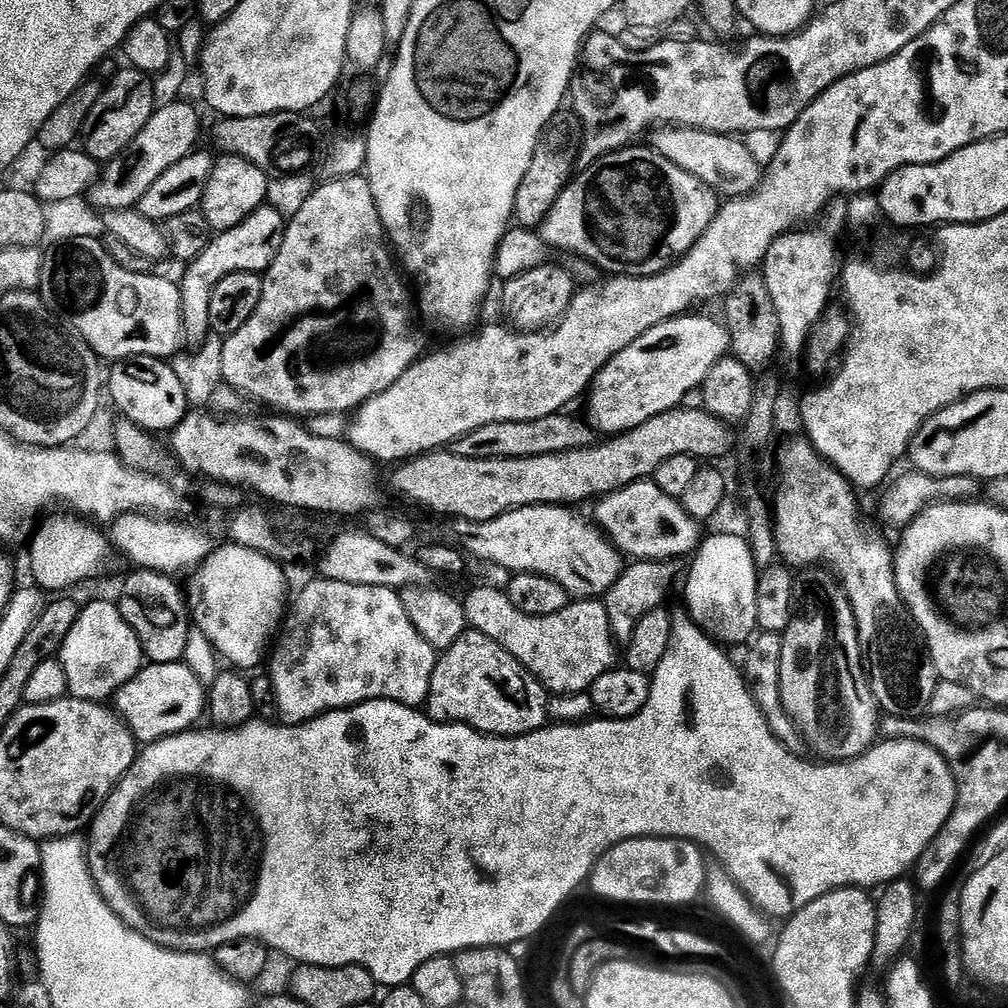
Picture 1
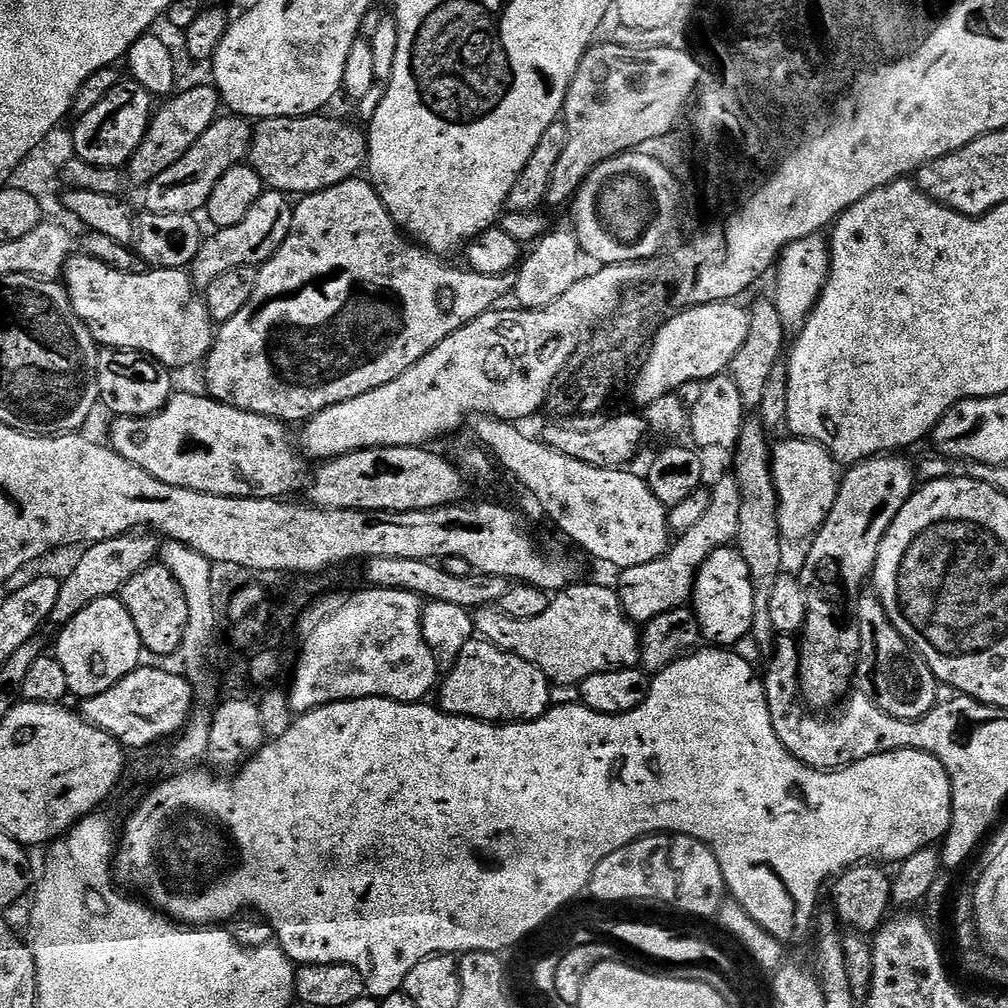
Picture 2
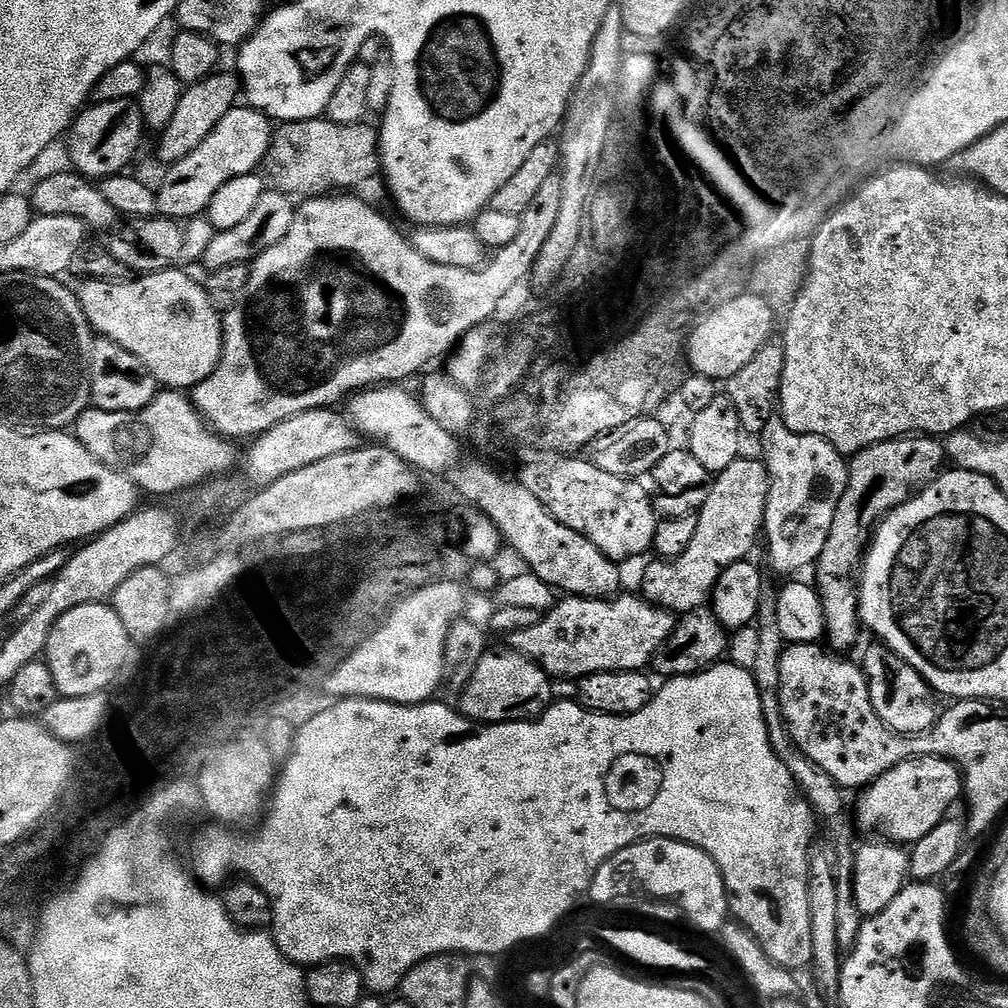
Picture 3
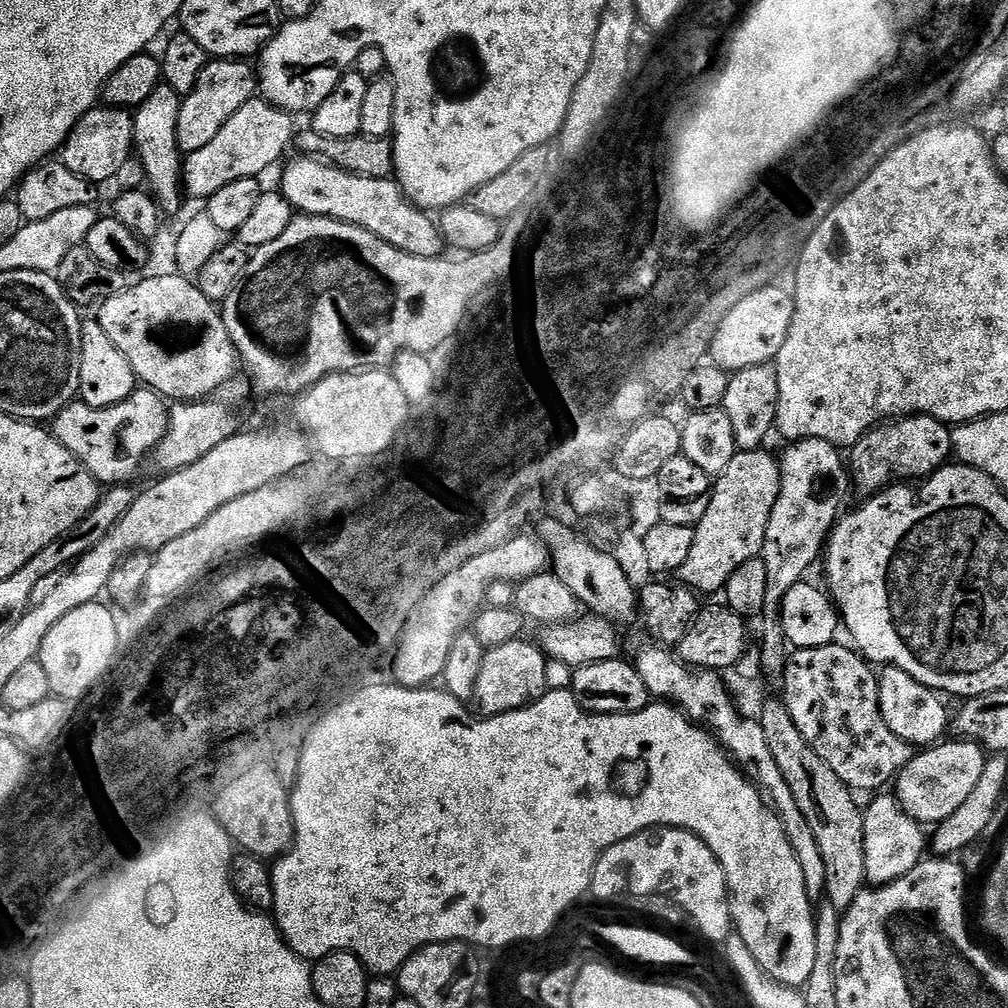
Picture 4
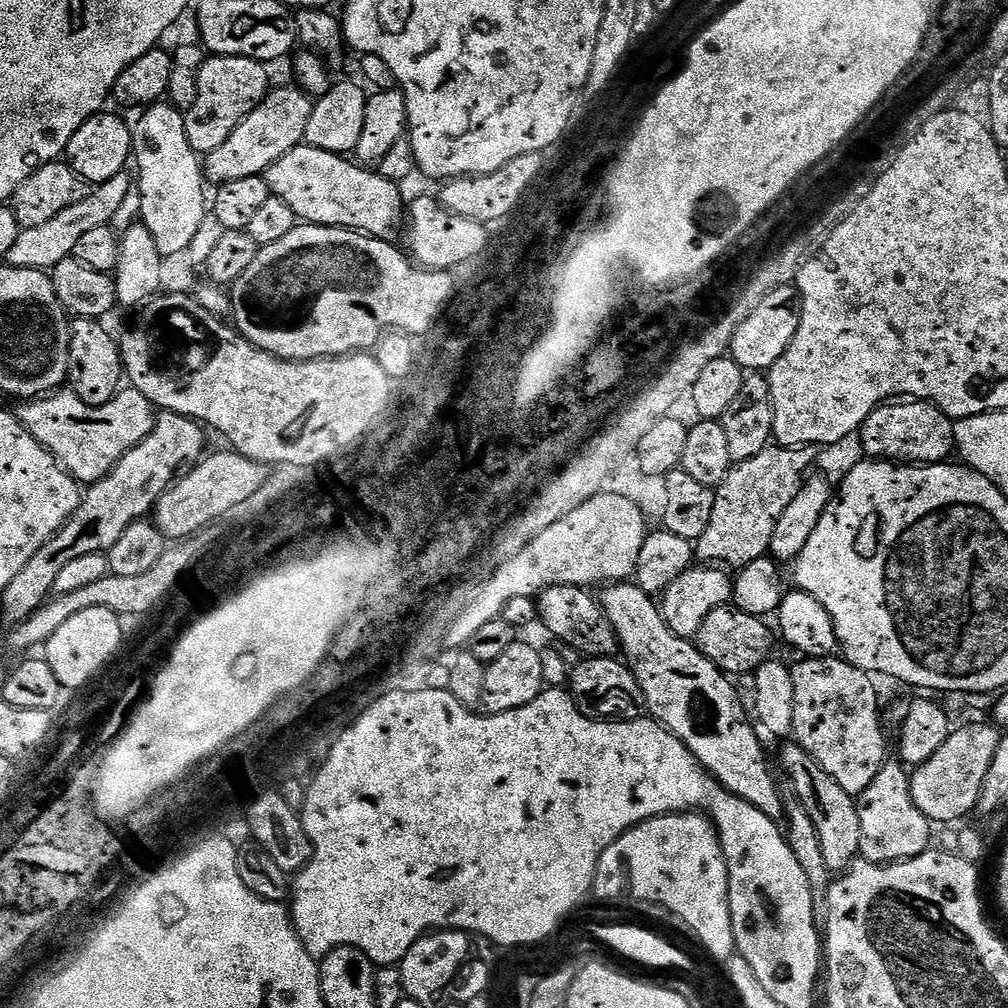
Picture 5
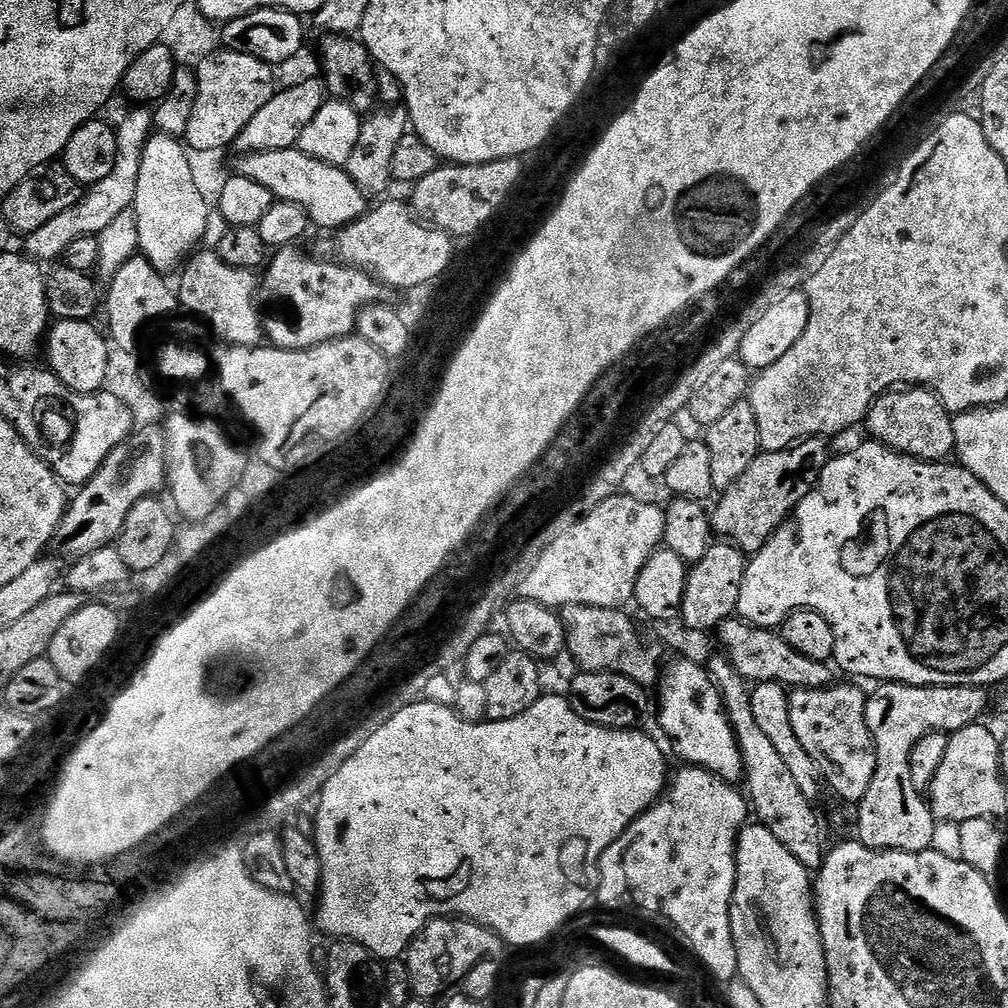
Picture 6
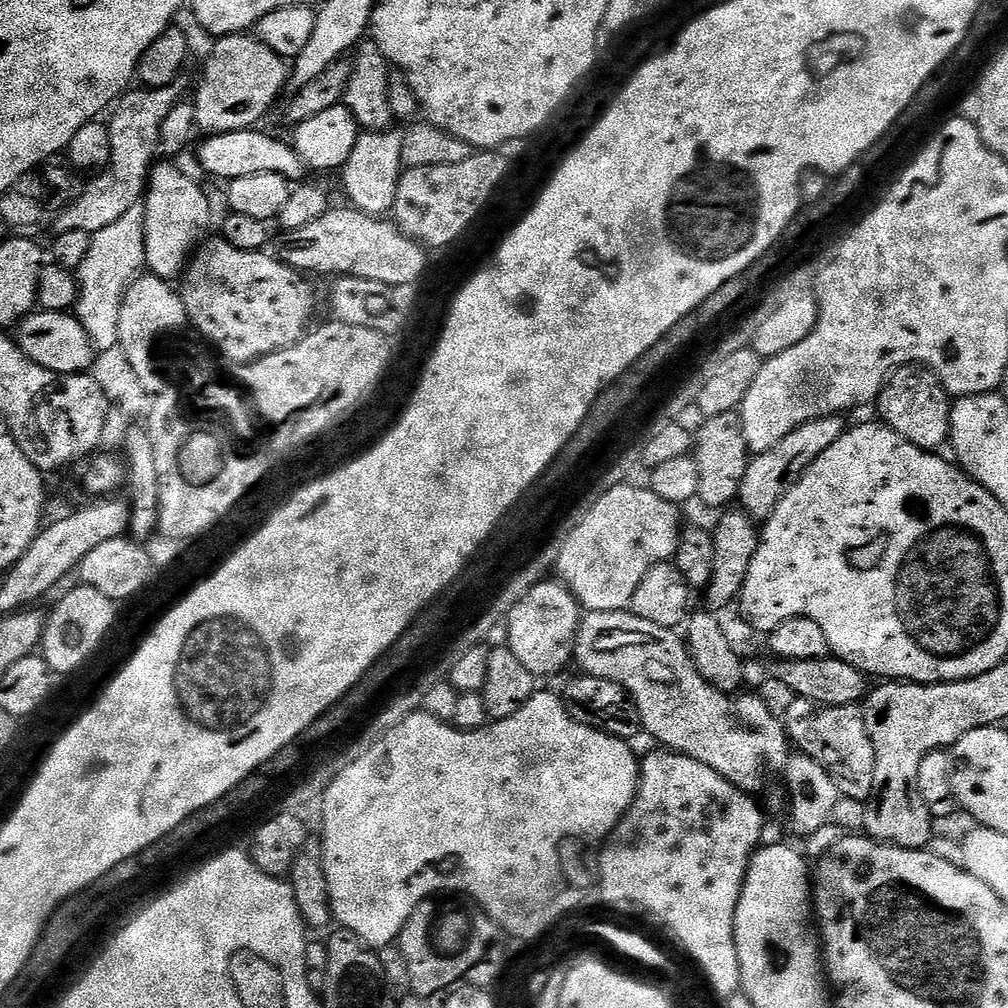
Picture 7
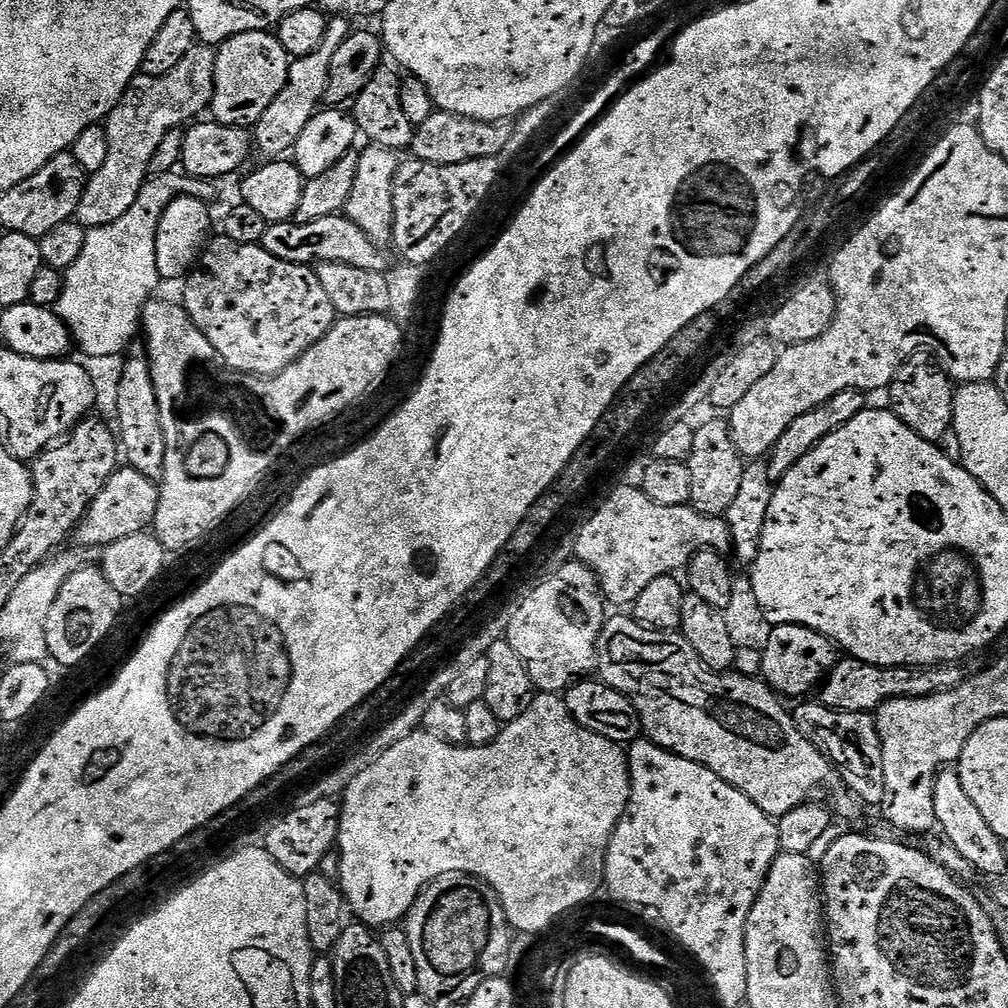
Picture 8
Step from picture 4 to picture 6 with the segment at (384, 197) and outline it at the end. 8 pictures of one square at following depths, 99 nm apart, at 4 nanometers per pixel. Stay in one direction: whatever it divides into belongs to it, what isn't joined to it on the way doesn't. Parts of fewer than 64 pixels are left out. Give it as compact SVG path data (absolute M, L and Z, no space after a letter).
M299 147L249 152L239 159L234 168L235 175L254 178L254 182L262 182L276 200L297 204L315 227L317 224L320 228L339 230L345 224L352 224L370 207L369 201L364 201L367 200L366 193L352 181L347 170L318 158L310 158Z

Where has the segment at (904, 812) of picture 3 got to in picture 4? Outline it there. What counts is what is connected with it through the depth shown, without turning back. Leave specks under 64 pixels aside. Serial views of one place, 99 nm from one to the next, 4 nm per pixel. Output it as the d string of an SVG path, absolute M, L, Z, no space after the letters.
M963 738L950 740L917 751L917 756L899 769L894 795L906 814L910 814L910 818L914 818L921 826L935 826L950 818L950 814L954 814L954 810L958 810L958 806L970 798L974 786L978 786L978 778L982 778L985 749Z

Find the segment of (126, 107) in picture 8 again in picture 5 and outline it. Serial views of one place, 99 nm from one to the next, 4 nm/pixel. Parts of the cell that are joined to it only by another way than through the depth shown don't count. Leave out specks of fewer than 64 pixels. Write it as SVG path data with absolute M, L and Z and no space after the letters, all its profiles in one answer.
M127 171L119 172L110 182L102 182L95 185L92 192L82 202L70 206L70 210L62 210L62 214L50 218L43 226L33 228L21 228L18 239L14 241L14 246L10 246L10 254L7 263L14 268L29 268L30 270L51 270L58 266L58 262L69 259L72 256L74 246L78 246L89 230L98 230L98 226L103 224L111 225L114 214L118 214L122 202L126 199L126 194L134 186L133 177Z

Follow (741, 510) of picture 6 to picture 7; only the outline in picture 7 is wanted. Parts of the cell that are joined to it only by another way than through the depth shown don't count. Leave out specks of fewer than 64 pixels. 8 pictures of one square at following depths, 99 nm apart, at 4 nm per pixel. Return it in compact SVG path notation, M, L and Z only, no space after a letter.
M839 415L806 422L806 426L798 426L798 430L786 434L786 438L778 442L778 446L765 452L755 453L749 459L746 478L742 478L738 497L739 507L757 522L767 520L778 506L778 502L782 502L782 498L786 498L788 491L800 481L805 470L819 456L826 454L826 450L830 450L830 446L834 446L838 438L842 438L842 434L846 431L844 420L845 417Z

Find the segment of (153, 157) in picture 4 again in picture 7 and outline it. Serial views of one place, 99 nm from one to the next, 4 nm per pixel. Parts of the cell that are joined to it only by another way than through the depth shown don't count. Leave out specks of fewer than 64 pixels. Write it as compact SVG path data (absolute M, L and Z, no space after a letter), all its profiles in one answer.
M162 163L153 167L144 199L145 265L153 275L170 282L185 271L195 248L206 234L204 232L211 227L211 216L203 187L177 165L174 167L170 165L173 163Z

